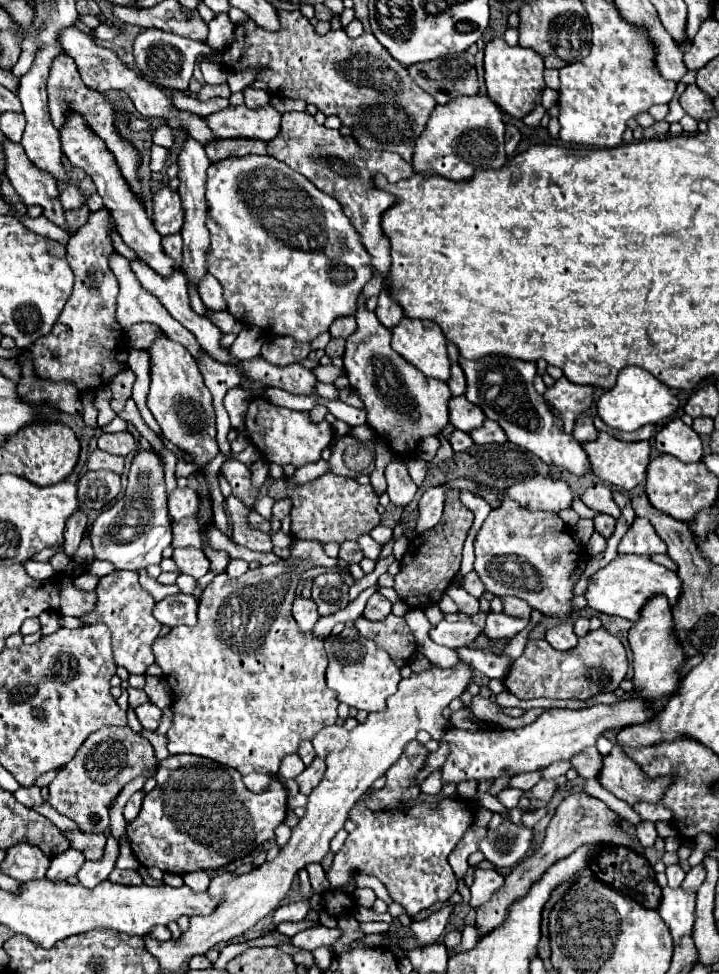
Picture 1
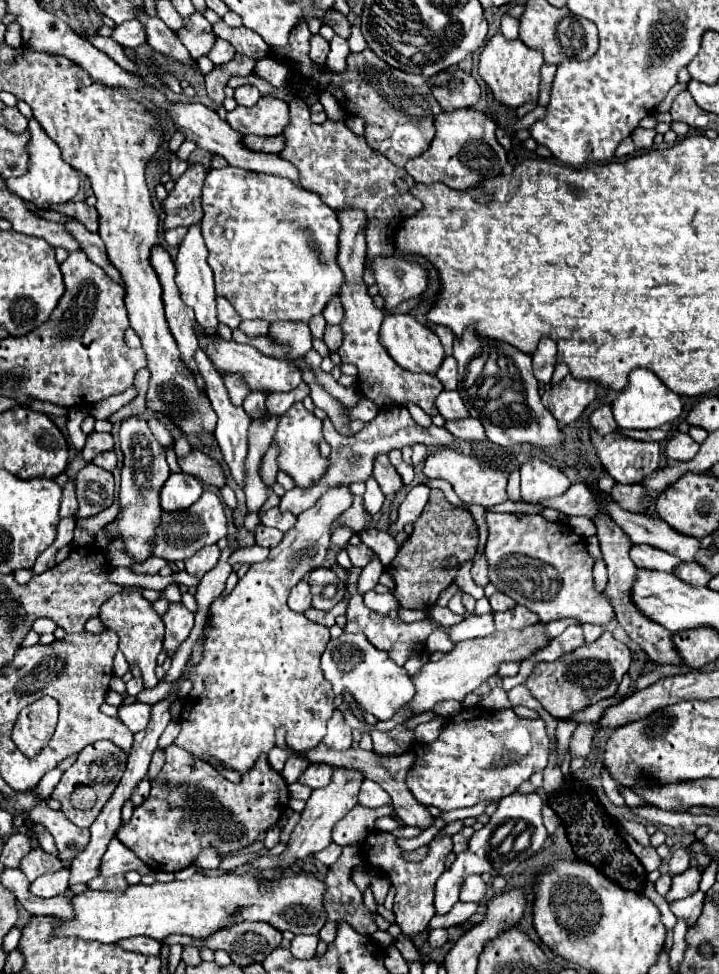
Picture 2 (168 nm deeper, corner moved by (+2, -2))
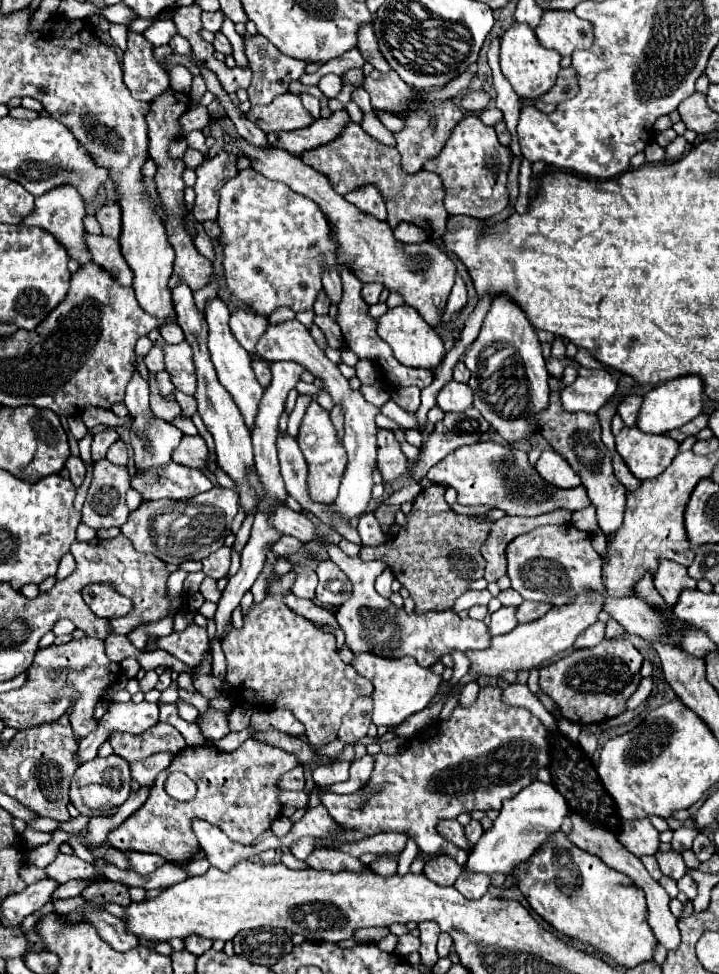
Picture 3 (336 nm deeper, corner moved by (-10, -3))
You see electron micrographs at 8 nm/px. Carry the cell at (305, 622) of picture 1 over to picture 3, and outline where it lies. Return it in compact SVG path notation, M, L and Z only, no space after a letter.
M299 565L297 569L297 579L293 585L293 595L301 599L315 599L315 587L317 587L317 575L311 567Z

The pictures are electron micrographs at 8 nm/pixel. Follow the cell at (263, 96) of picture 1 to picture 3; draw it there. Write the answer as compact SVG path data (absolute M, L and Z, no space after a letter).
M263 35L245 41L245 51L253 69L253 81L247 89L251 105L269 105L277 95L287 93L289 83L297 81L309 65L283 55L269 39L263 39Z

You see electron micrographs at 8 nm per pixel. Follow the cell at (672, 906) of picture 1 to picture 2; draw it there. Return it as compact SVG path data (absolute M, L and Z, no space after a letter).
M695 866L687 868L683 874L677 874L673 878L673 886L671 886L669 894L665 896L667 902L695 894L697 892L697 886L699 886L699 880L701 880L701 870L695 868Z

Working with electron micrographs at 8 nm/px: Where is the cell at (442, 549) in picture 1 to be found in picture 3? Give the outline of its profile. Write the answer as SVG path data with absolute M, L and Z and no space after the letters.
M433 485L421 491L415 499L409 523L389 543L379 547L361 547L359 559L383 561L395 579L411 593L417 613L443 611L453 607L455 599L465 593L471 581L483 577L485 559L479 547L491 531L491 521L481 521L473 515L459 515L445 501L445 487Z

